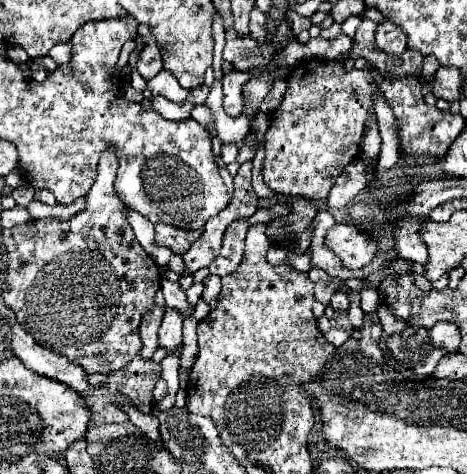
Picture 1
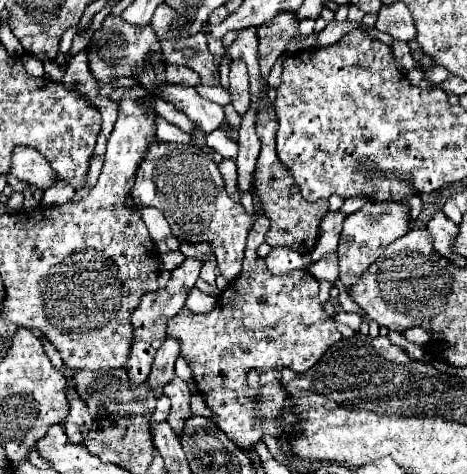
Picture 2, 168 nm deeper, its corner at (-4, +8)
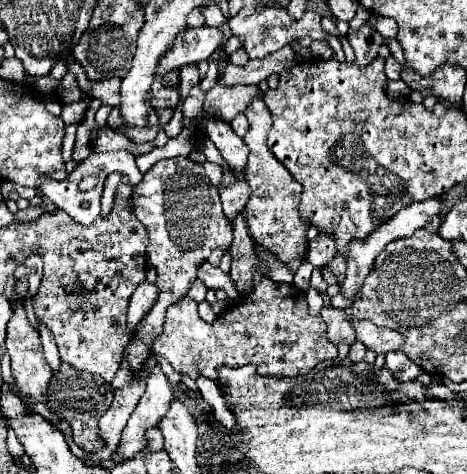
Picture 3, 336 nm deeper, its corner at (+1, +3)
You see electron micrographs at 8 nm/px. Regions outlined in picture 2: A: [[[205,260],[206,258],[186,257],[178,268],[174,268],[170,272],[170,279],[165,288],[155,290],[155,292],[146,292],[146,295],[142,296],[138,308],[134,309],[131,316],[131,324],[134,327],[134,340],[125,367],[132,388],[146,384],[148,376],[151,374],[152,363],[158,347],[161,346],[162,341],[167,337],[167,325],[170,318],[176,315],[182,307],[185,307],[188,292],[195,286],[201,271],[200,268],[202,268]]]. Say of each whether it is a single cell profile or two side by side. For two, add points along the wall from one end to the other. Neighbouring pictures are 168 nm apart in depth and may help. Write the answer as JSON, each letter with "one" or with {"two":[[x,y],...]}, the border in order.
{"A":"one"}

